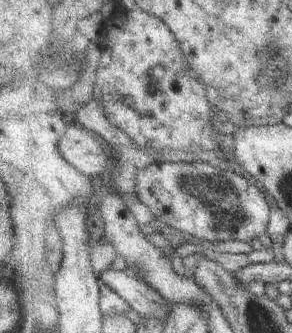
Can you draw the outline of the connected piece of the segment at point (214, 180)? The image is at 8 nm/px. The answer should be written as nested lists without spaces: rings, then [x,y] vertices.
[[[205,159],[193,162],[158,162],[139,173],[139,197],[154,211],[156,219],[180,230],[197,241],[213,245],[216,242],[244,240],[250,242],[268,233],[273,200],[263,187],[249,175],[214,167]]]

